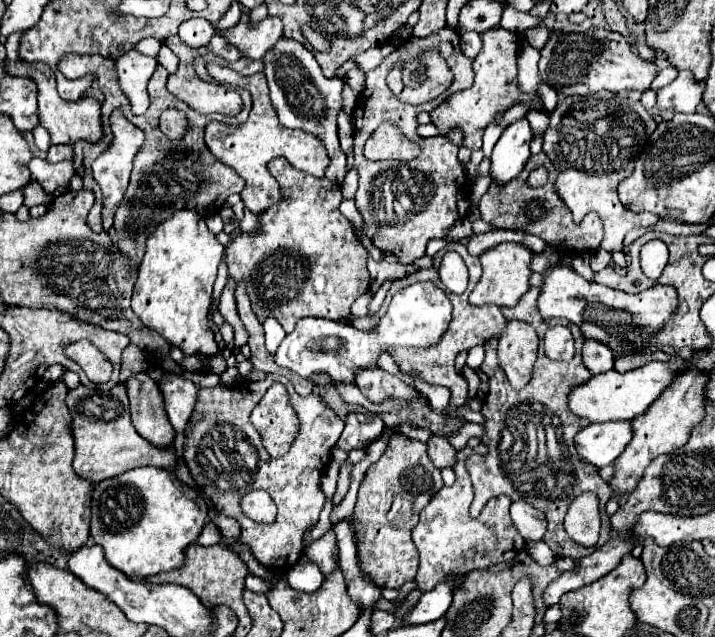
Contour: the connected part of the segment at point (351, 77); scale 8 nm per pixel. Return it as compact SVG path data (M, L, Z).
M350 70L345 76L345 81L358 94L360 94L365 84L365 74L359 70Z

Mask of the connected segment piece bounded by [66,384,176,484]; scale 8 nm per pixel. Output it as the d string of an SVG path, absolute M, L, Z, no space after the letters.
M118 384L112 390L92 390L86 386L78 386L74 390L68 390L66 394L66 406L72 414L72 436L74 436L74 472L96 484L104 478L114 478L116 474L122 474L130 468L140 466L156 466L156 468L172 468L174 462L174 448L158 450L156 446L150 446L136 428L130 422L130 406L126 396L126 386Z

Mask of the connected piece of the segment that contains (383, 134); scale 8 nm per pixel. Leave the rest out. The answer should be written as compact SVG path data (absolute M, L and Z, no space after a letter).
M386 122L368 138L364 146L364 156L372 161L392 158L408 162L418 156L418 144L410 142L408 138L402 138L402 134L398 134L398 130L394 130L394 126Z

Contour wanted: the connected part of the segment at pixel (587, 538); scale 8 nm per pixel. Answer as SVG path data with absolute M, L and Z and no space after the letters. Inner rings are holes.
M586 492L574 498L564 518L564 530L580 546L586 548L596 546L598 532L600 532L600 512L598 512L596 494Z

